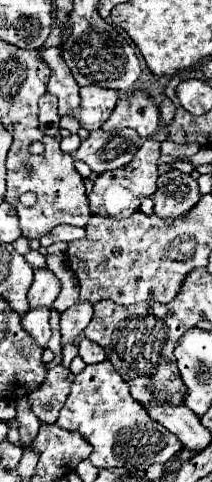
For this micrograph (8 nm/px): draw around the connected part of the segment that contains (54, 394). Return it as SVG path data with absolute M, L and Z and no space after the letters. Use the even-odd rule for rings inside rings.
M55 365L53 369L49 369L45 385L41 389L37 389L37 393L29 395L31 409L41 423L55 423L57 421L59 411L65 405L65 399L71 391L73 379L75 379L75 375L67 367ZM45 403L51 405L51 411L43 409Z

